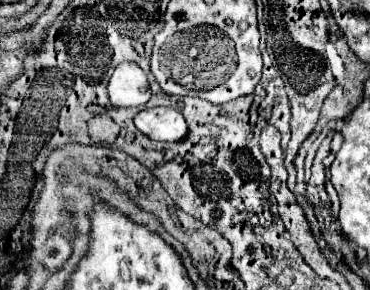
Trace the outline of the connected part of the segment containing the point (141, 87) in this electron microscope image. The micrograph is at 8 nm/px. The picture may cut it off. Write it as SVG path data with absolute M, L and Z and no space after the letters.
M134 62L118 64L108 80L108 96L114 106L144 106L150 100L150 86L144 70Z

